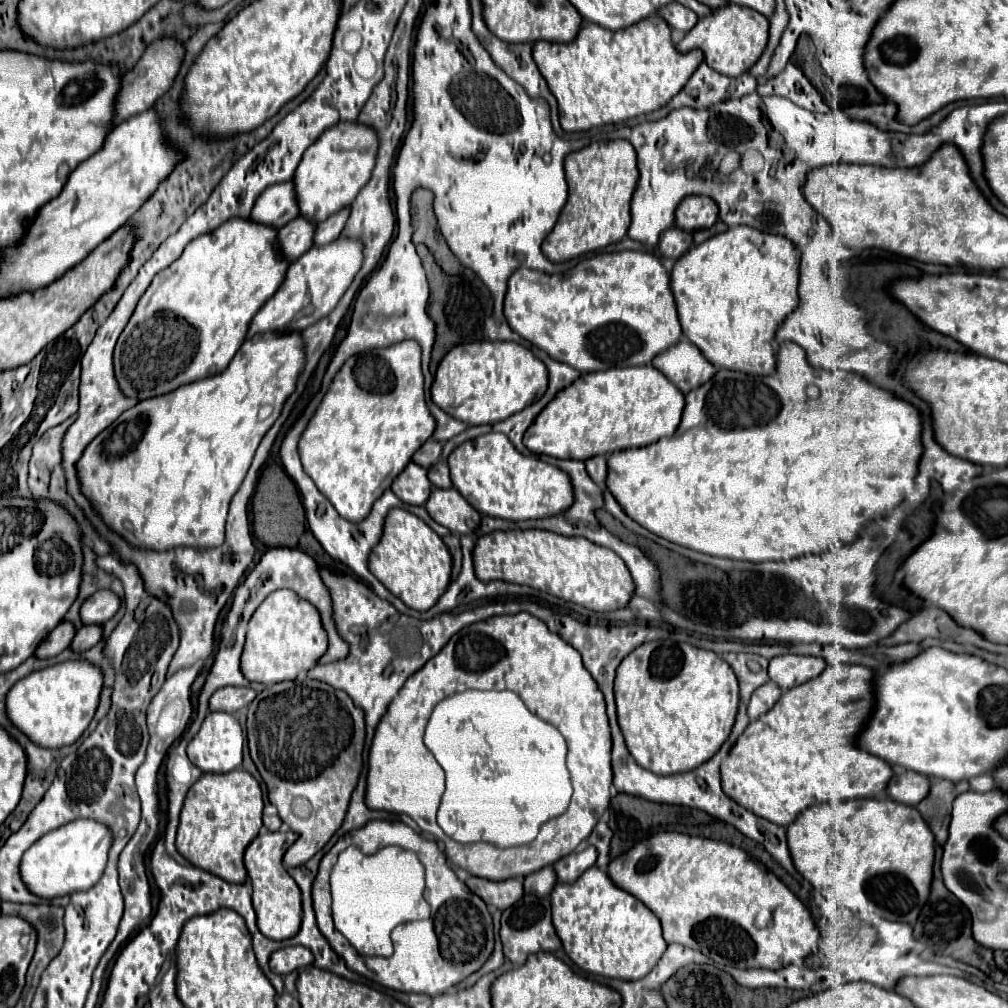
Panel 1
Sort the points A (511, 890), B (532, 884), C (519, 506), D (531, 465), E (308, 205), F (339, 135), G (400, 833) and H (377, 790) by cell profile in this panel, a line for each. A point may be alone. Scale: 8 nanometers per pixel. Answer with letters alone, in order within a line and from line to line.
A
B
C D
E F
G
H

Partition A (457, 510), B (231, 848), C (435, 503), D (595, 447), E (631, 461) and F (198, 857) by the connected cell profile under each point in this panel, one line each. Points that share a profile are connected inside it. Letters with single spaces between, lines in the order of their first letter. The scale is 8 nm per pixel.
A C
B F
D
E

